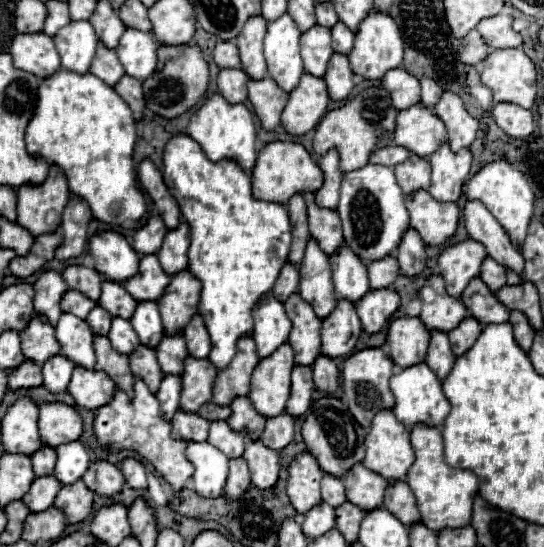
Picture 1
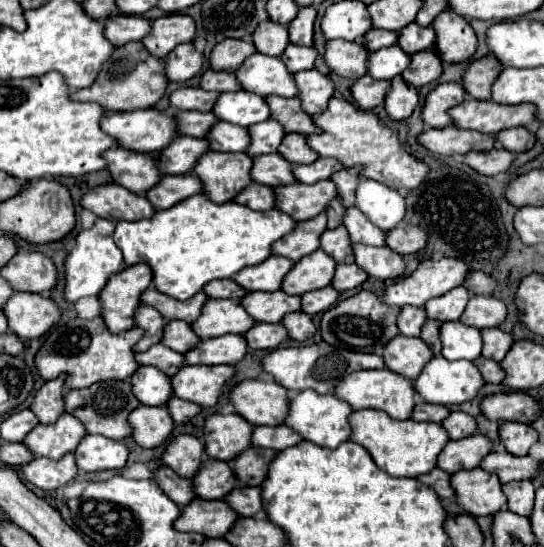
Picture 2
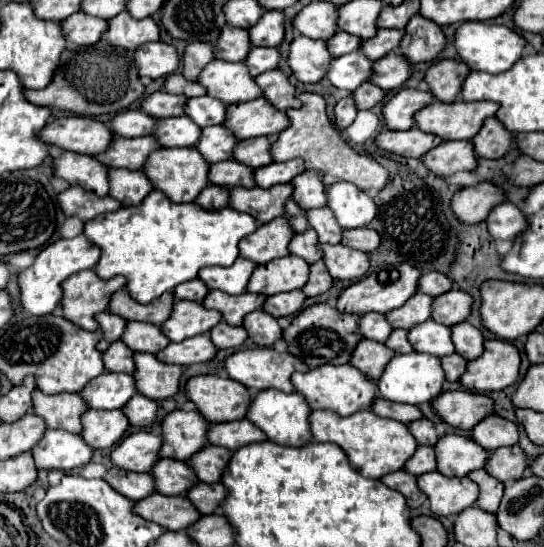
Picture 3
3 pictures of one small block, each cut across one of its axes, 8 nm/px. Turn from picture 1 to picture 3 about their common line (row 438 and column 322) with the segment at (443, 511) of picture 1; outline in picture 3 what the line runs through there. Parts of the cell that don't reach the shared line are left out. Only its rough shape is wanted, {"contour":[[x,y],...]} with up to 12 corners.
{"contour":[[372,410],[310,414],[312,438],[338,444],[364,478],[404,466],[416,440]]}

